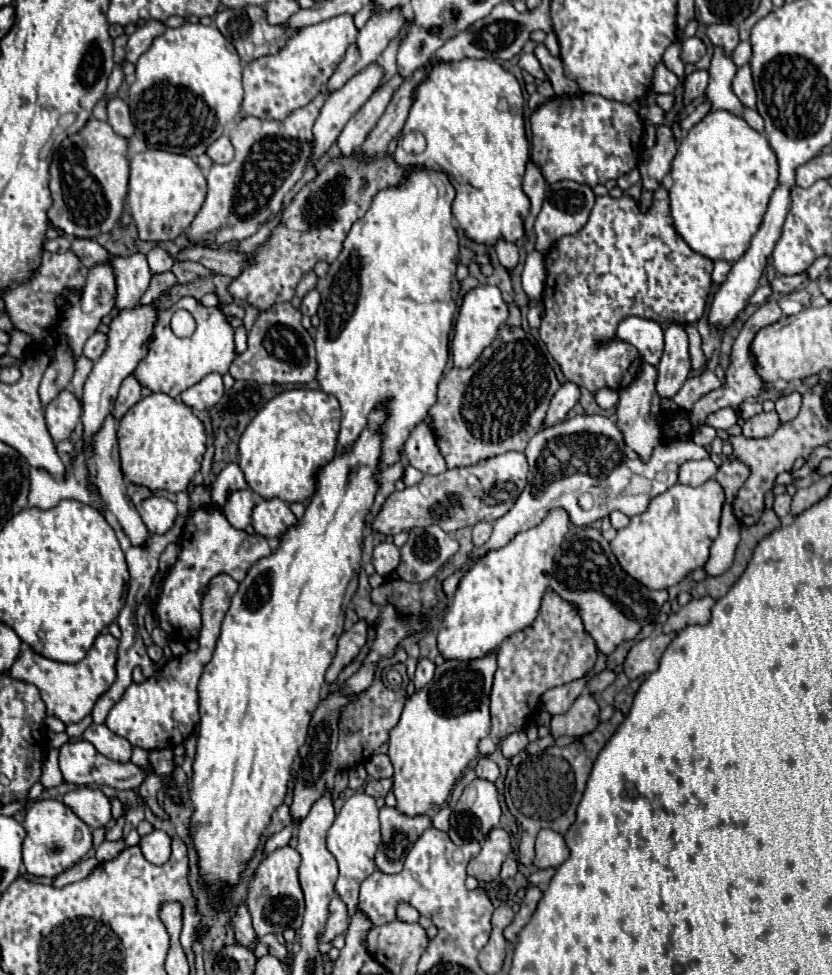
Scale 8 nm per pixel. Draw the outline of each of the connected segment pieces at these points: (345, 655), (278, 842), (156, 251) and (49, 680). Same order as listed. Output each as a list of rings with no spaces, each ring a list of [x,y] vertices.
[[[359,620],[349,632],[345,632],[339,638],[335,658],[333,658],[333,662],[325,674],[325,684],[333,684],[333,680],[337,680],[341,670],[353,662],[353,658],[359,654],[359,650],[367,642],[367,630],[369,630],[369,624],[365,620]]]
[[[289,824],[289,826],[283,828],[279,834],[273,834],[273,836],[265,842],[265,854],[273,852],[273,850],[277,850],[277,848],[287,846],[289,840],[291,840],[291,836],[293,836],[293,832],[295,832],[295,824]]]
[[[153,248],[147,254],[147,260],[149,260],[149,268],[151,268],[153,274],[163,274],[163,272],[171,270],[171,266],[173,266],[169,252],[165,252],[163,248]]]
[[[103,632],[103,634],[97,636],[97,640],[91,646],[91,650],[87,652],[87,656],[81,662],[75,662],[75,664],[63,664],[63,662],[49,660],[45,656],[39,656],[31,648],[27,648],[27,650],[23,650],[19,654],[19,658],[11,666],[9,674],[13,678],[17,678],[17,680],[29,682],[29,684],[39,688],[41,698],[43,698],[43,702],[47,706],[47,714],[57,716],[65,724],[79,722],[93,710],[95,700],[103,692],[107,692],[109,686],[113,684],[113,680],[117,676],[115,674],[117,646],[119,646],[119,640],[113,638],[109,632]]]

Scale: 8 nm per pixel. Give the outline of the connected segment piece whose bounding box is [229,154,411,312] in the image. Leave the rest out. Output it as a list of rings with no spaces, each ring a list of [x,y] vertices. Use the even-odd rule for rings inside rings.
[[[357,156],[331,158],[325,168],[307,182],[283,210],[281,222],[271,230],[269,238],[253,252],[245,272],[233,278],[229,294],[235,300],[247,300],[253,308],[265,312],[273,304],[291,302],[303,274],[311,272],[317,262],[333,262],[353,222],[357,222],[371,206],[373,196],[385,188],[401,186],[411,176],[411,168],[399,166],[393,156],[373,160],[373,164],[357,164]]]

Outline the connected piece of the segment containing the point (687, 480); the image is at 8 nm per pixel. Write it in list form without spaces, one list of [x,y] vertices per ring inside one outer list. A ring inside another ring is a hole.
[[[689,460],[679,468],[679,482],[687,486],[701,486],[703,482],[715,478],[717,466],[713,460]]]

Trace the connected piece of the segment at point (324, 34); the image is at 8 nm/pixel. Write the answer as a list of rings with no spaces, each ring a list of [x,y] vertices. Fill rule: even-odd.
[[[349,14],[335,16],[333,20],[323,20],[321,24],[313,24],[309,28],[303,28],[297,36],[293,36],[287,42],[287,46],[279,54],[263,56],[263,58],[247,64],[243,70],[243,88],[245,88],[243,116],[257,116],[263,120],[283,120],[293,110],[309,104],[323,90],[325,80],[329,80],[329,76],[335,72],[337,64],[343,60],[343,54],[347,52],[347,48],[357,38],[357,32],[359,30],[355,28],[353,16],[349,16]]]

